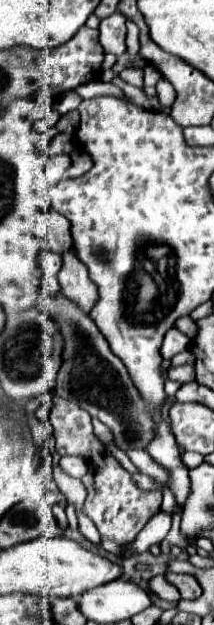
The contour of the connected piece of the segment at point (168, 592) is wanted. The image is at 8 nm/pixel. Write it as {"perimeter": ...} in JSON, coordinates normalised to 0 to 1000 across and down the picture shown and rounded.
{"perimeter":[[[757,920],[724,922],[696,930],[692,944],[757,960],[804,955],[804,963],[832,965],[846,960],[836,946],[813,936],[790,934]]]}

